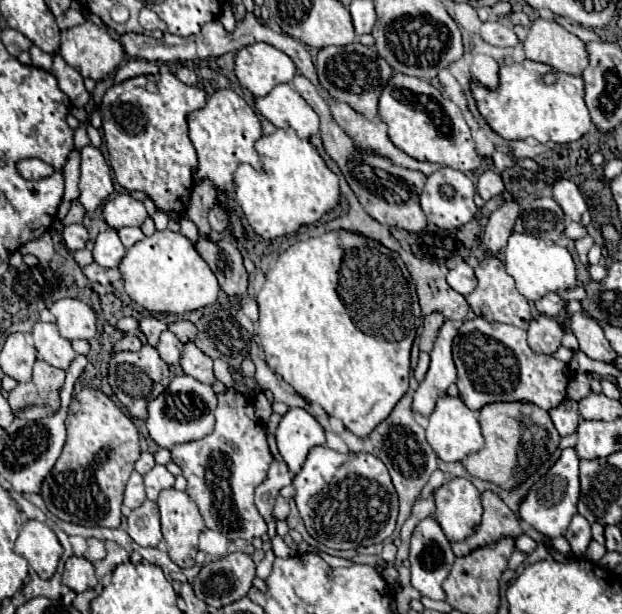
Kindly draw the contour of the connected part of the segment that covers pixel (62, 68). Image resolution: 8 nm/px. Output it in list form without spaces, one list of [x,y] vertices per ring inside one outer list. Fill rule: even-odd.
[[[60,54],[54,56],[54,64],[50,72],[56,76],[58,86],[70,98],[72,106],[86,106],[90,102],[90,94],[84,88],[84,78],[80,76],[78,70],[68,66]]]

